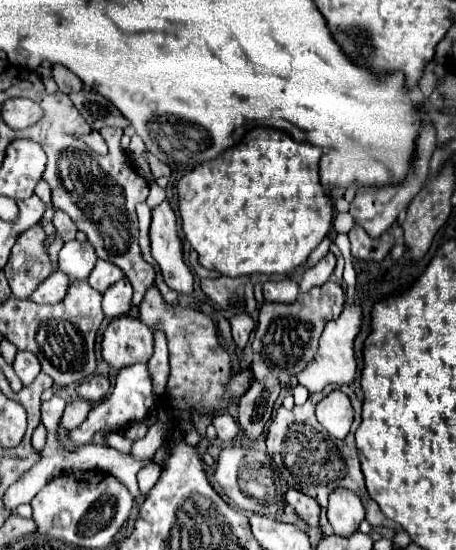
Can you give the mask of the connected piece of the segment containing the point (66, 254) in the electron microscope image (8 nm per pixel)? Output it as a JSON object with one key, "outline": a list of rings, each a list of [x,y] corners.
{"outline":[[[67,241],[59,251],[59,269],[71,279],[85,281],[97,263],[95,249],[89,241]]]}

